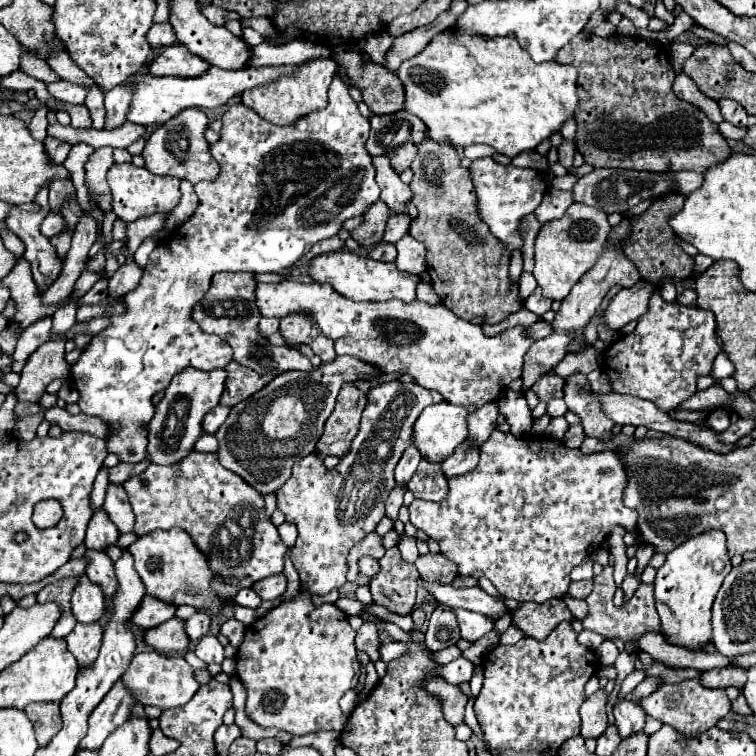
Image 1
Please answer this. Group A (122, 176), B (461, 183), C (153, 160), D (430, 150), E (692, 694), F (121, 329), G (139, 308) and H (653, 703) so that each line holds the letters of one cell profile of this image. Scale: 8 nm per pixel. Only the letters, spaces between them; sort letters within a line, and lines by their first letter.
A
B D
C
E H
F G

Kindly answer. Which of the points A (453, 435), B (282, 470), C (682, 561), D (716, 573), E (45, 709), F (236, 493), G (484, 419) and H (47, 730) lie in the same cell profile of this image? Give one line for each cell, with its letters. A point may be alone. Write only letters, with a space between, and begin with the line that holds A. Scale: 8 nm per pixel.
A
B
C D
E H
F
G

